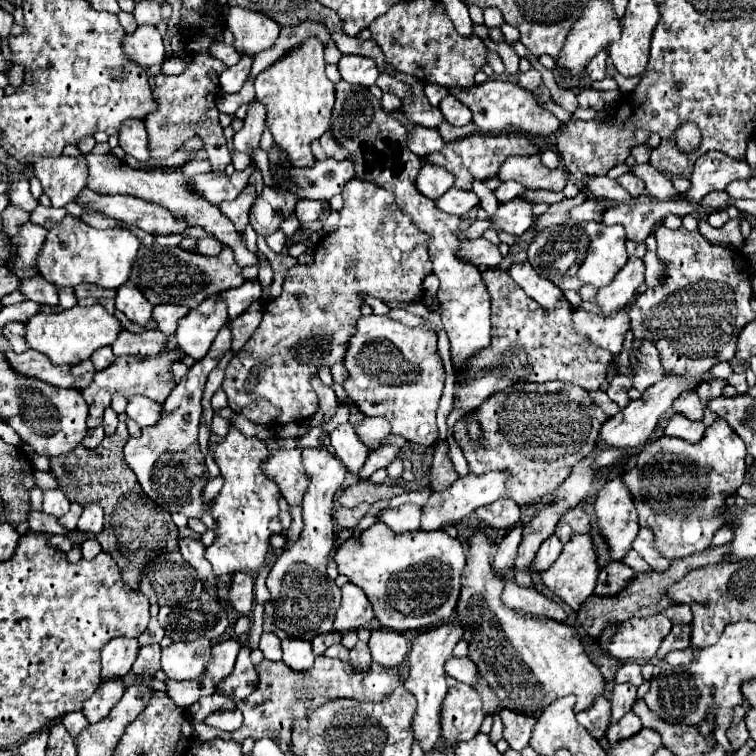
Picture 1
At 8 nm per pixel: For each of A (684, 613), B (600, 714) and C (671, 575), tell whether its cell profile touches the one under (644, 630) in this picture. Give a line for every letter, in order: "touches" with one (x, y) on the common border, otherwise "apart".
A: touches (667, 617)
B: apart
C: touches (640, 617)

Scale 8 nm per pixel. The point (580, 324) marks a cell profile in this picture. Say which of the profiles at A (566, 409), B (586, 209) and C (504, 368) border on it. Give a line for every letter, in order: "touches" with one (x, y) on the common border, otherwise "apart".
A: apart
B: apart
C: touches (588, 337)

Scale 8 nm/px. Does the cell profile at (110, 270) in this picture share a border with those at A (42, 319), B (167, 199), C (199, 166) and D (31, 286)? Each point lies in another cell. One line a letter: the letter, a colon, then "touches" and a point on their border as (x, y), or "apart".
A: apart
B: apart
C: apart
D: touches (47, 280)

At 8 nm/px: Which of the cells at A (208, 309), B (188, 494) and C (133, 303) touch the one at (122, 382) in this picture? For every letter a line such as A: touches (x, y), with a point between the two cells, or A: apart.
A: touches (181, 349)
B: touches (170, 393)
C: apart

